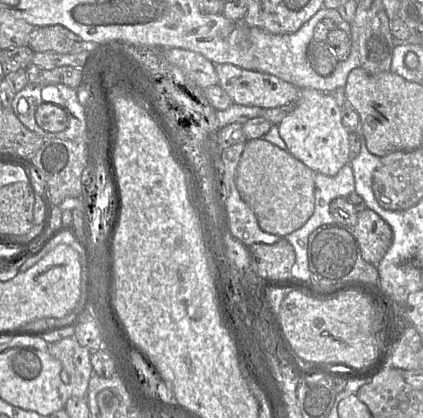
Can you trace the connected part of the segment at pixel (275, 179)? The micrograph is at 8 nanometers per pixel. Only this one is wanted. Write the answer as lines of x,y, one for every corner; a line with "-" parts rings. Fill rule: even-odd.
262,138
247,140
245,143
236,169
237,189
253,210
259,227
267,233
285,237
301,228
314,212
316,172
287,150

